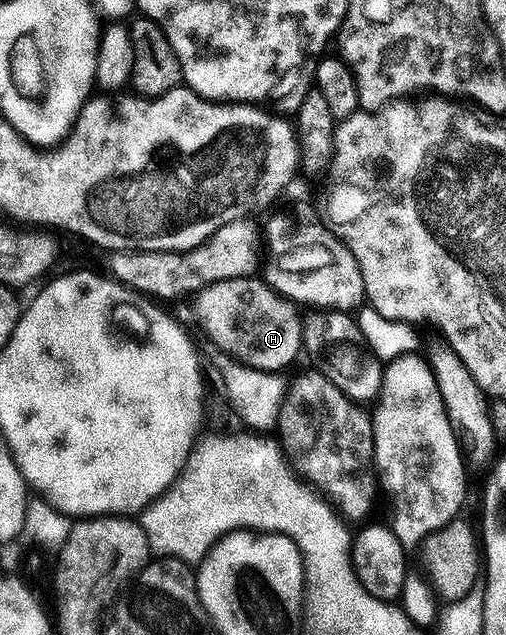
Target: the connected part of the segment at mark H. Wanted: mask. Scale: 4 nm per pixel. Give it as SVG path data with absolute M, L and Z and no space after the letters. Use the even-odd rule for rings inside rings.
M260 276L236 277L235 279L223 279L219 284L208 288L209 299L215 304L212 308L207 307L203 311L203 319L210 323L205 333L208 340L223 350L234 360L241 362L247 367L257 368L259 371L277 373L284 371L297 356L302 356L301 322L302 314L298 306L287 297L282 297L268 281Z

